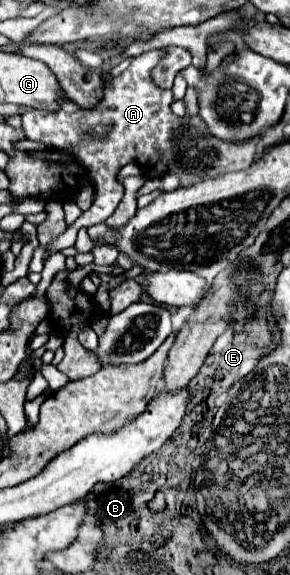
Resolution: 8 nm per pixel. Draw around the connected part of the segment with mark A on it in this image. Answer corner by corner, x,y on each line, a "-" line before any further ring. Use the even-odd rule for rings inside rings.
162,48
144,52
132,60
126,72
106,80
102,100
94,108
80,108
64,94
58,100
60,108
56,112
26,110
22,114
22,130
28,140
42,142
52,152
72,156
82,164
86,172
90,172
88,178
94,184
90,210
84,212
50,246
36,248
30,262
30,272
42,272
46,250
62,250
74,246
78,228
102,224
114,212
114,208
122,200
122,186
118,184
116,174
128,162
136,162
144,170
144,176
148,178
154,174
158,178
162,178
164,174
176,174
180,178
180,188
188,188
204,178
216,178
220,174
240,172
252,164
254,148
262,138
260,134
242,142
220,140
208,132
208,126
200,116
192,116
192,118
174,116
174,112
170,110
170,104
174,102
172,90
164,90
156,86
156,82
150,76
152,68
156,66
156,60
161,59
165,51
166,49
-
98,124
110,126
106,136
92,132
92,128

